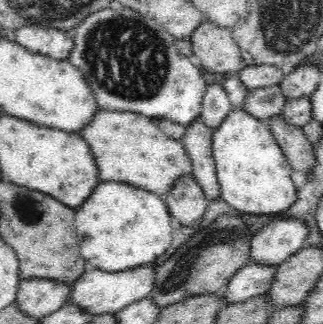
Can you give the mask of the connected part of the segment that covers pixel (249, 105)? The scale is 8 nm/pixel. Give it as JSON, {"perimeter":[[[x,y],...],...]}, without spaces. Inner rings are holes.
{"perimeter":[[[278,84],[254,88],[247,92],[242,108],[259,121],[267,122],[273,115],[281,115],[286,99]]]}

